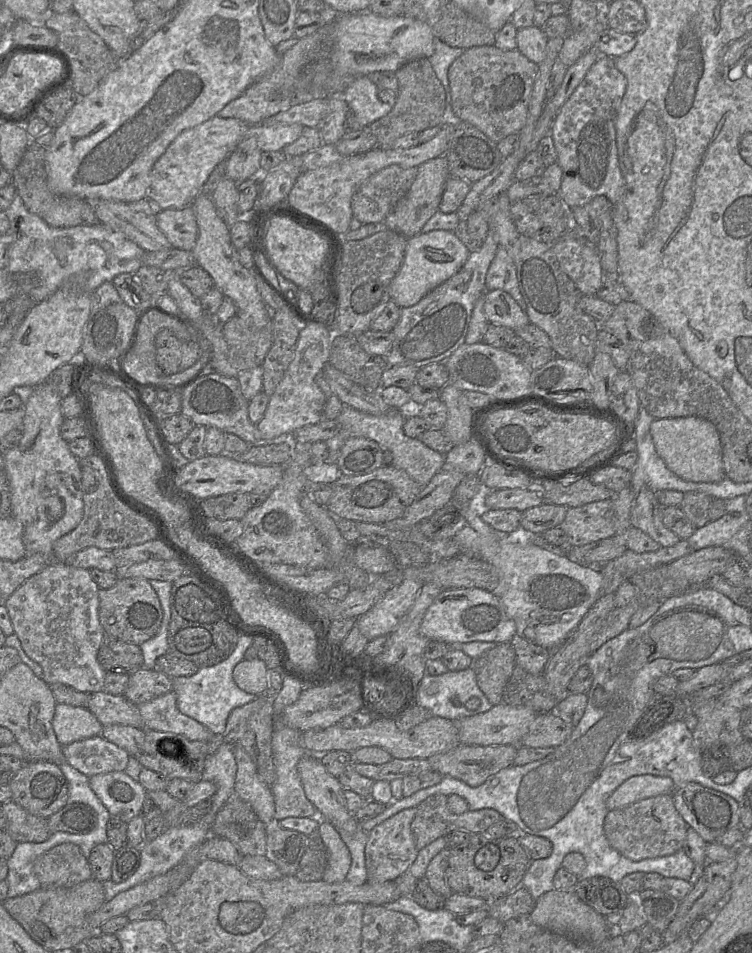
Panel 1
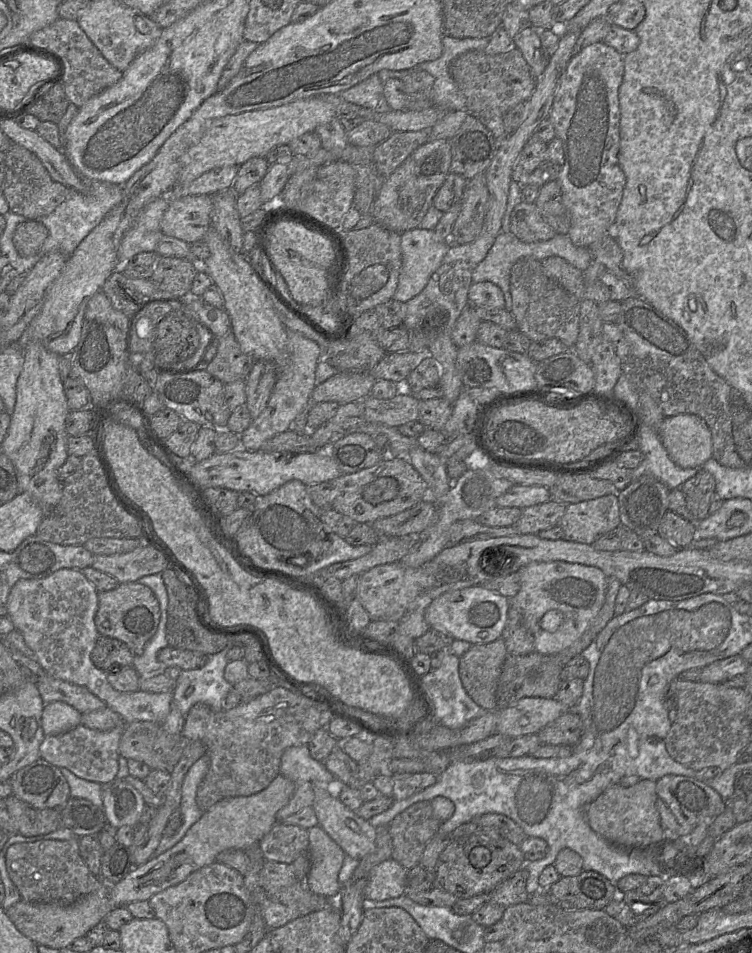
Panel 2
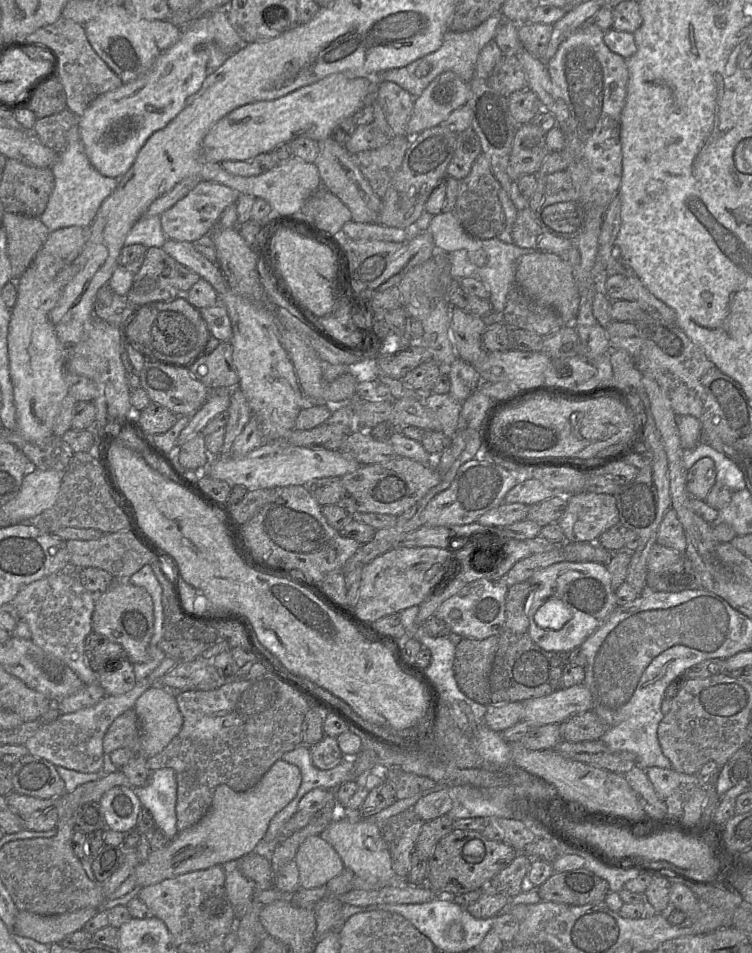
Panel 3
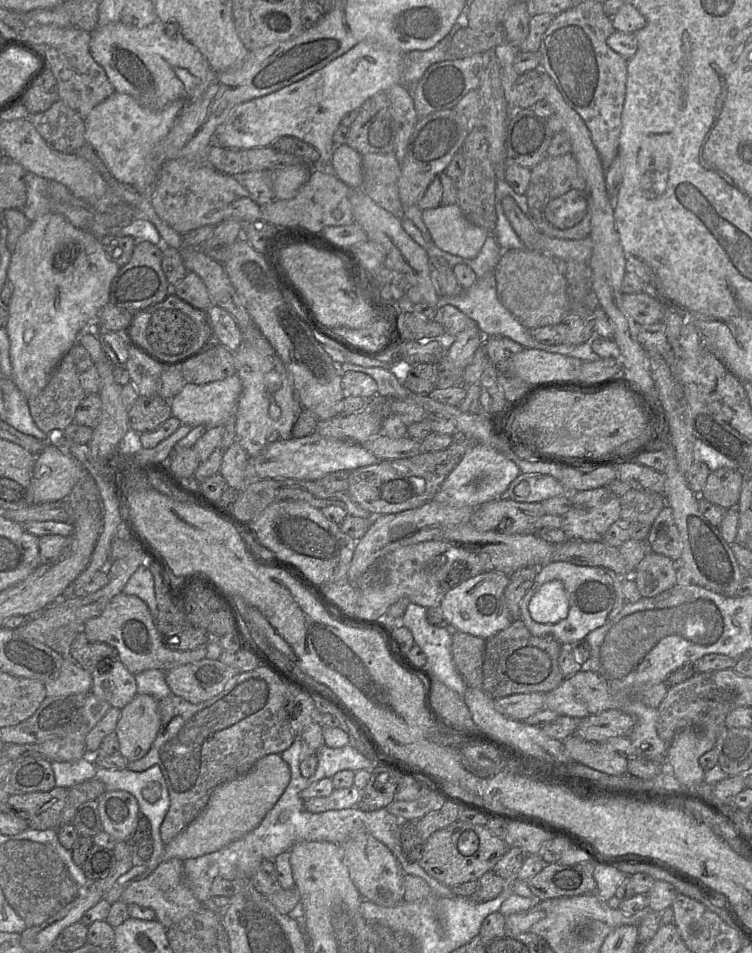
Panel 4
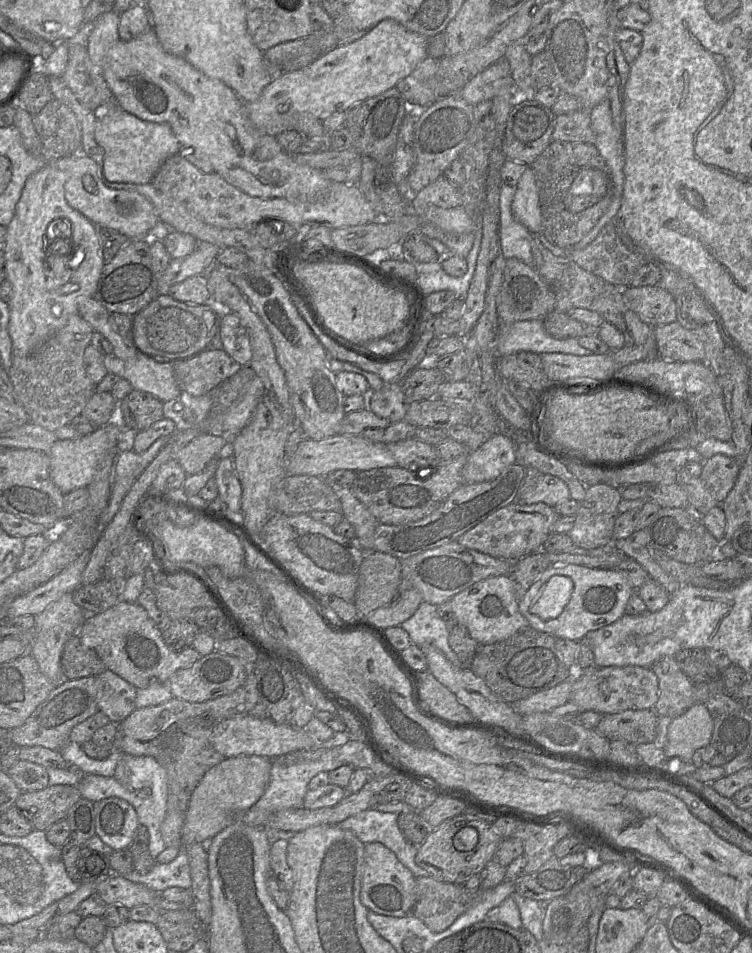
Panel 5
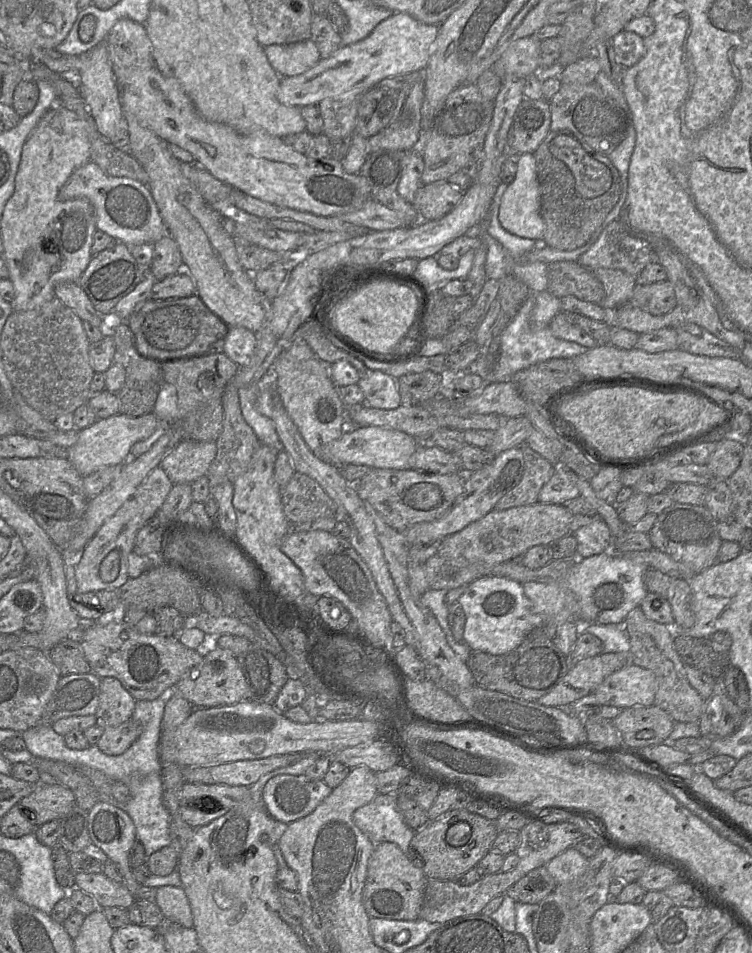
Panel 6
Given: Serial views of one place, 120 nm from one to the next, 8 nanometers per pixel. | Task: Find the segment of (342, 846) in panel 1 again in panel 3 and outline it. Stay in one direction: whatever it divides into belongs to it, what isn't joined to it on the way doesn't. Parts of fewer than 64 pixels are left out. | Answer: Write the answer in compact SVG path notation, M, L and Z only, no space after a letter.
M312 835L299 846L294 858L302 889L325 886L344 869L339 854L321 835Z

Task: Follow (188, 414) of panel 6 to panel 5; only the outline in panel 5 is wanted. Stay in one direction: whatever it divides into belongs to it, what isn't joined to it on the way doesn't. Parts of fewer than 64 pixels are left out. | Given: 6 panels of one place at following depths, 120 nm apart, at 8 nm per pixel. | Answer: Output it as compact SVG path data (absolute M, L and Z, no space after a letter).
M205 350L199 356L173 364L181 391L202 396L236 374L242 366L224 350Z

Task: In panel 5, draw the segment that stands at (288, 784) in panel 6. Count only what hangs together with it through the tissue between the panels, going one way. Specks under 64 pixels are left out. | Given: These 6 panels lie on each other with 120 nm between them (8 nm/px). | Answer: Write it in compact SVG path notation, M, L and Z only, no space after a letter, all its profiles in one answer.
M320 772L309 782L303 808L316 810L338 804L347 792L344 788L330 784L329 772Z

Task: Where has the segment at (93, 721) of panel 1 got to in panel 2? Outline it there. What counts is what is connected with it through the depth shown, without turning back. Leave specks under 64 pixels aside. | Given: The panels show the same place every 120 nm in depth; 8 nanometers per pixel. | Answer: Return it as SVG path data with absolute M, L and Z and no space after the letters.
M62 701L46 703L42 713L42 728L46 736L57 736L82 724L82 714Z

